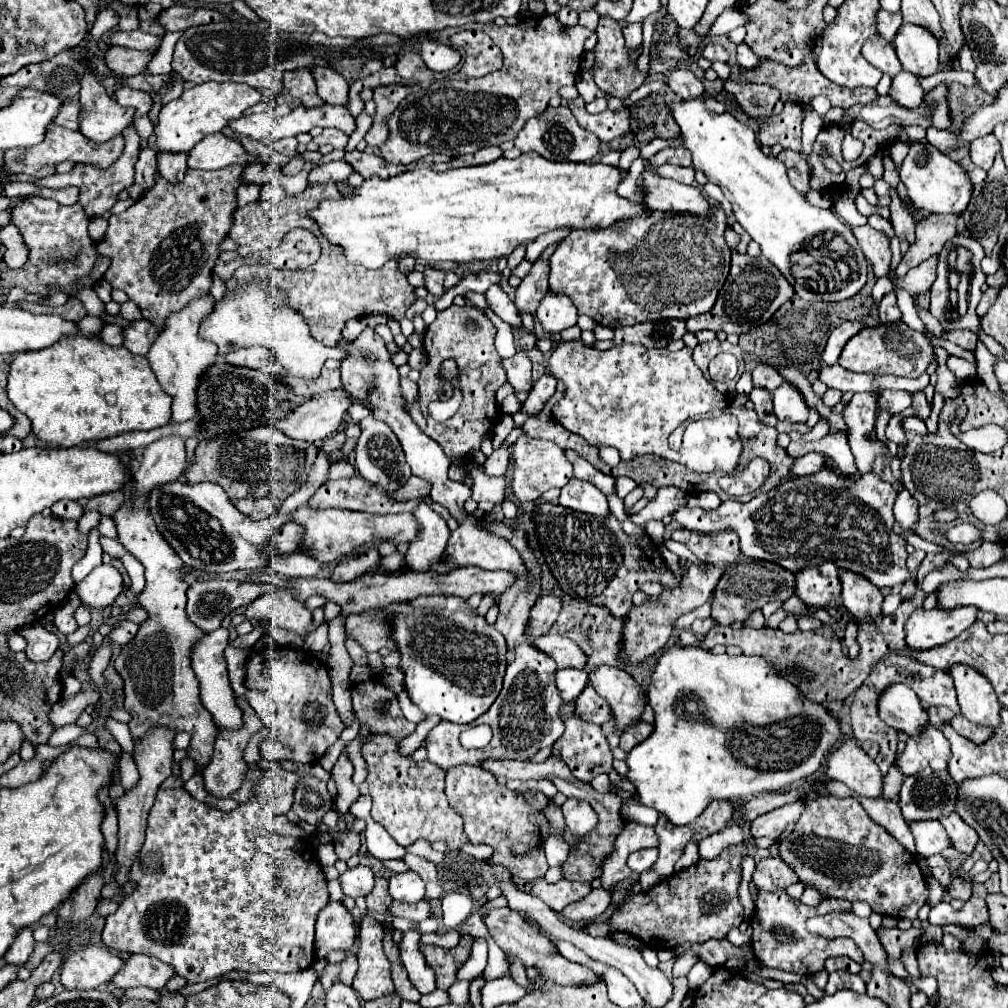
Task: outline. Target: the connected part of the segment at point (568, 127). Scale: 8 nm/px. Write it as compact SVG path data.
M560 105L556 109L548 107L542 115L528 119L526 125L522 127L522 131L516 135L514 145L522 153L536 151L550 161L574 161L574 163L588 163L600 149L598 137L594 133L582 129L566 105Z

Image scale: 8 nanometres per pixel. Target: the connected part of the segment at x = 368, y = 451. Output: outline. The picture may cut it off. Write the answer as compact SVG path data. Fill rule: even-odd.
M372 415L360 421L360 429L362 429L362 435L358 437L356 449L354 449L356 451L356 467L358 467L358 473L366 481L370 481L372 485L382 487L388 493L398 491L398 487L402 487L410 479L410 475L412 475L410 473L410 467L408 467L408 463L404 459L402 447L398 443L398 437L392 433L392 429L384 421L374 419Z

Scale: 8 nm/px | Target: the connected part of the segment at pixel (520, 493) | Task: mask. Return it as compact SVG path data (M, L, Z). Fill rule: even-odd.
M522 433L512 445L512 459L514 465L512 465L512 481L508 493L516 501L534 501L536 495L542 495L552 487L564 487L572 479L572 465L556 443L532 439L526 433Z

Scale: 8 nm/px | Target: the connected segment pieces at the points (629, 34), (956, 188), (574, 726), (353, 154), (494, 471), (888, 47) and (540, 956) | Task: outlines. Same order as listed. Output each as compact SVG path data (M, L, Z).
M640 22L630 23L622 29L625 45L630 49L642 48L642 24Z
M914 143L910 147L908 157L904 159L900 169L900 181L904 183L914 207L928 213L960 215L966 211L972 197L972 181L968 177L968 171L928 143Z
M574 699L564 701L562 705L562 721L566 725L566 731L560 737L560 757L570 767L572 775L576 779L582 779L582 783L590 783L596 775L608 773L612 769L612 755L610 745L606 741L606 735L602 733L602 727L596 723L586 723L576 711L574 711Z
M348 151L344 155L344 161L348 165L352 165L352 169L356 173L360 173L362 177L368 175L378 175L378 177L390 177L396 175L400 171L406 171L404 165L390 165L386 163L382 157L374 155L374 153L360 153L360 151Z
M500 447L496 449L482 465L482 471L488 473L490 477L502 477L506 473L508 467L508 457L510 457L510 449L508 447Z
M876 35L874 39L868 39L862 47L862 55L866 61L870 61L872 65L876 65L882 73L888 73L888 75L896 75L902 71L900 63L898 63L898 57L894 53L894 45L890 41L886 41L884 37Z
M508 907L506 909L496 909L496 911L486 909L482 919L484 919L490 935L498 943L498 947L504 949L504 953L516 955L524 963L524 967L532 967L534 965L542 973L544 979L550 979L552 977L558 985L568 985L568 983L570 985L572 983L594 983L594 981L598 981L598 977L592 971L588 971L588 967L582 967L578 963L572 963L572 961L564 959L556 951L556 947L550 941L550 937L546 933L542 933L540 929L536 929L534 925L530 925L526 919L522 919L522 915L518 915L516 911L510 911Z

